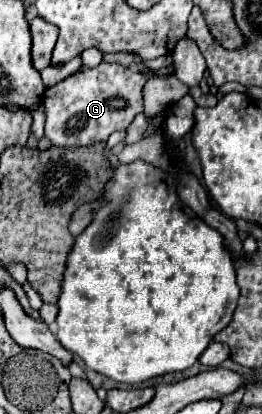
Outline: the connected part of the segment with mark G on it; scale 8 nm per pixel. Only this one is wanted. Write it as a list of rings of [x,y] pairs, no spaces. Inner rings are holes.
[[[102,62],[96,68],[82,66],[78,72],[46,88],[44,108],[46,108],[46,138],[54,146],[90,146],[116,130],[126,130],[134,116],[144,110],[142,106],[142,86],[146,78],[142,72],[130,68]]]

